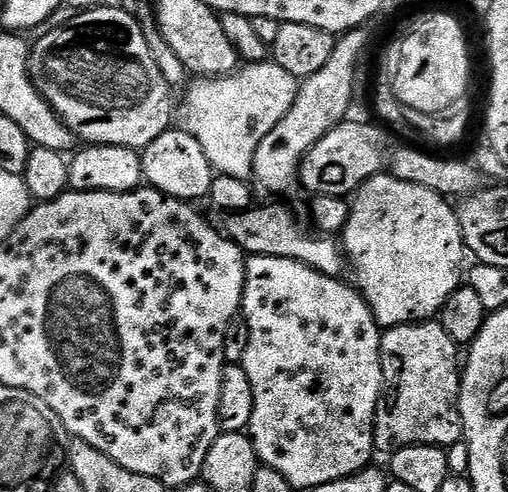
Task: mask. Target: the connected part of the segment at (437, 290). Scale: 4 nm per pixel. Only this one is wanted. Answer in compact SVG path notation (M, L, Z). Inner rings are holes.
M378 175L373 177L357 190L349 207L349 218L345 224L345 228L339 234L339 241L343 246L343 253L347 258L348 264L351 266L351 269L353 265L354 271L357 272L357 281L355 280L356 288L361 296L364 297L365 302L369 304L369 309L375 315L377 324L382 327L411 325L436 318L441 312L443 303L447 303L447 299L451 299L453 292L461 288L463 284L463 269L461 273L461 264L464 263L465 257L467 258L467 250L465 248L465 240L463 239L463 231L459 227L456 208L446 198L427 187L419 187L415 183L407 183L395 175L385 176Z

